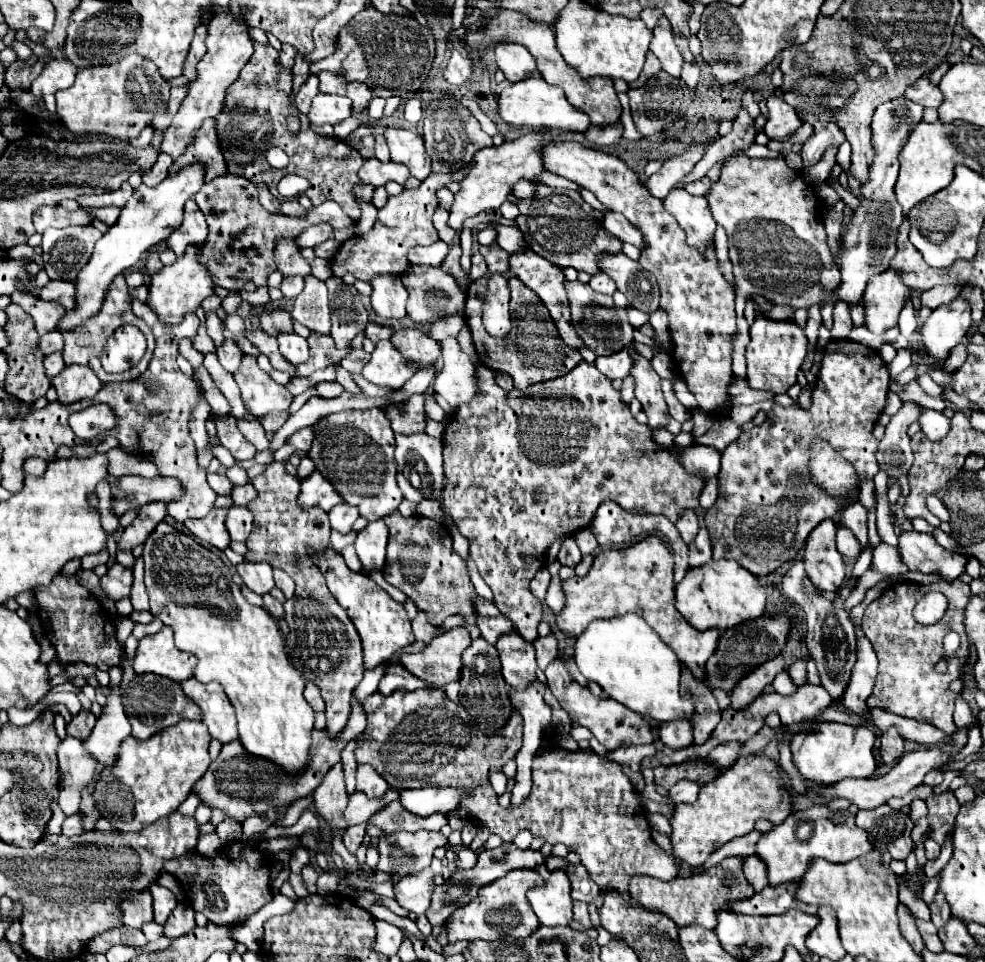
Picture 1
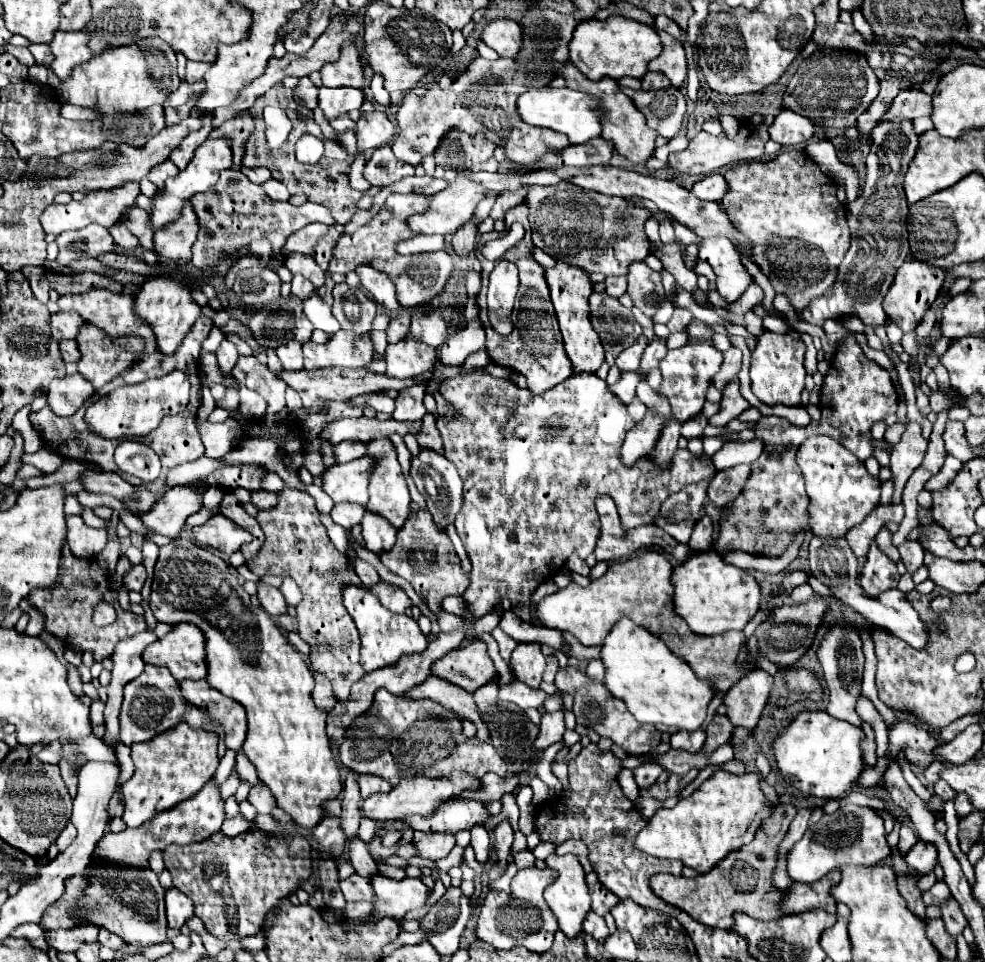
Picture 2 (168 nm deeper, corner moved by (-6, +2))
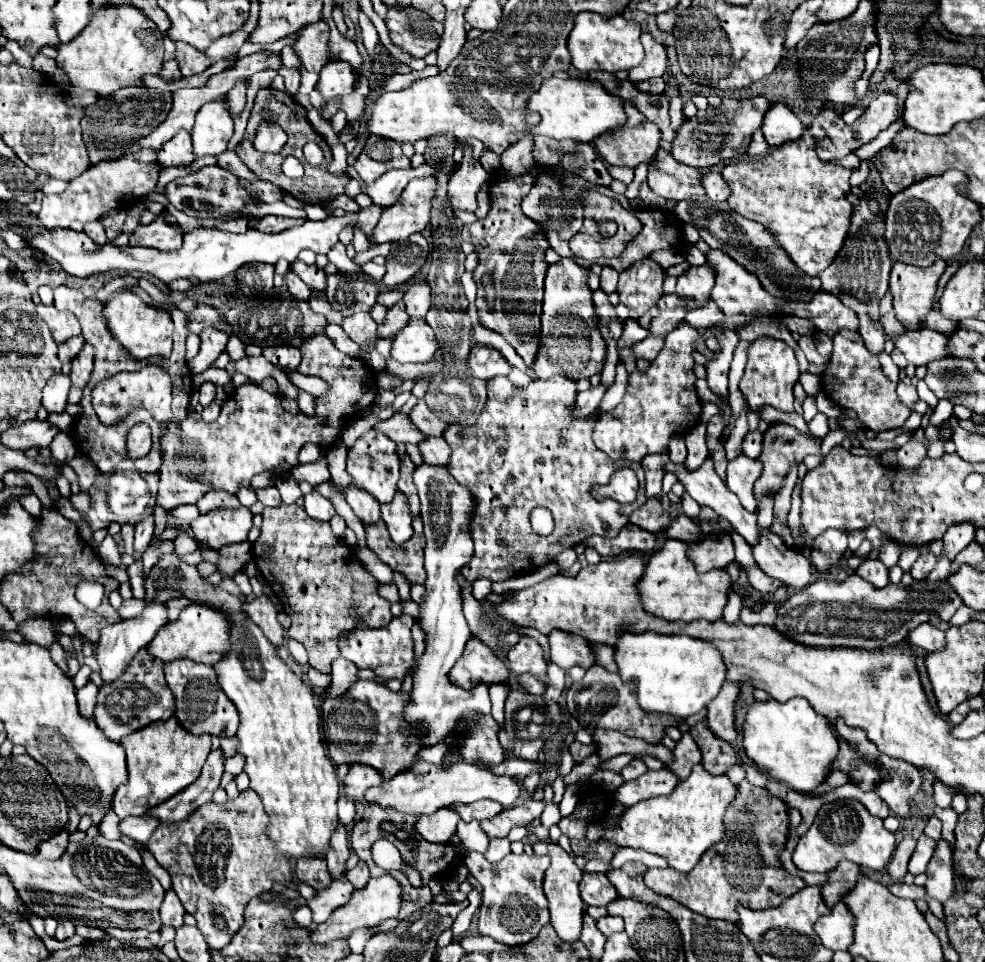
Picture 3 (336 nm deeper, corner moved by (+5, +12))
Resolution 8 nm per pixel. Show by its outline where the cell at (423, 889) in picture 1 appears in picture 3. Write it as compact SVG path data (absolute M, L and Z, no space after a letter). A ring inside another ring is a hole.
M384 874L378 880L370 878L364 890L356 890L344 906L336 908L324 924L316 926L310 932L310 940L314 940L314 944L328 944L338 938L348 938L356 928L366 928L366 926L370 928L380 924L386 918L396 918L400 904L402 904L402 886L398 884L398 880L394 880L390 874Z

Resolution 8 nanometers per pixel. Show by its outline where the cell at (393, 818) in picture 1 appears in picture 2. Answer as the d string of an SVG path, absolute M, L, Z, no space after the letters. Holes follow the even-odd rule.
M449 800L437 814L431 814L429 818L421 818L419 814L413 818L403 818L401 822L419 832L459 832L459 830L471 830L475 824L485 824L489 812L483 808L481 802L475 800Z

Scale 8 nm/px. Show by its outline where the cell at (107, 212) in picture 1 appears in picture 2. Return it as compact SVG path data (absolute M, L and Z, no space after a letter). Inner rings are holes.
M131 206L131 208L123 214L123 218L127 220L127 226L129 226L131 234L135 234L135 236L139 238L139 244L141 244L143 248L147 248L147 250L153 252L153 234L151 234L151 230L147 228L147 212L141 210L141 208L137 208L137 206Z

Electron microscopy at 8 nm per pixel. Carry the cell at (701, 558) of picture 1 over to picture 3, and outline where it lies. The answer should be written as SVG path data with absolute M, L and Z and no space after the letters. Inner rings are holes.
M684 490L684 494L682 494L682 510L688 514L688 516L696 516L698 512L700 512L700 506L698 506L698 502Z

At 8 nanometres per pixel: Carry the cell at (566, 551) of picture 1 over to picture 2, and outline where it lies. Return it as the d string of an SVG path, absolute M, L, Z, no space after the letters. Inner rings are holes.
M571 554L569 556L569 562L567 562L567 568L581 574L581 576L589 576L589 566L583 558L579 558L579 554Z

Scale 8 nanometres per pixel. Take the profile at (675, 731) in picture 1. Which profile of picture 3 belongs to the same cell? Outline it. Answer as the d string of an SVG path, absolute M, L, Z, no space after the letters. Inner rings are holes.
M688 732L682 734L682 738L676 744L676 748L672 750L672 754L674 754L674 760L666 768L670 768L670 772L674 772L674 776L678 776L678 780L684 780L690 774L692 766L702 762L702 754L698 752L698 746L694 744L694 740Z

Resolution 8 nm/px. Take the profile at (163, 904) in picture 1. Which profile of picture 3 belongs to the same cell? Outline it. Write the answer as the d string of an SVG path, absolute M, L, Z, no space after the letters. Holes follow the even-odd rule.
M168 890L166 892L166 898L162 902L162 908L160 908L160 916L162 916L162 924L164 926L172 926L172 928L180 928L184 922L184 906L180 904L178 896L174 890Z

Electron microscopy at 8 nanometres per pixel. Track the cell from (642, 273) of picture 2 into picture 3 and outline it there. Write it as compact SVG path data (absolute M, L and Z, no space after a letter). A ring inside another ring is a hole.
M644 258L620 272L620 302L642 316L664 296L664 270L652 258Z

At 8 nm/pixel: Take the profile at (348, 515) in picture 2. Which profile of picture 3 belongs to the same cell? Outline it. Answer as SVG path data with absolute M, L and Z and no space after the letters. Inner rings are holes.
M310 492L310 494L306 494L306 498L304 498L304 510L306 510L306 514L310 516L310 518L314 518L314 520L322 520L322 522L326 522L326 520L330 520L334 514L336 514L336 510L334 510L334 506L330 504L330 500L326 500L322 494L318 494L318 492Z

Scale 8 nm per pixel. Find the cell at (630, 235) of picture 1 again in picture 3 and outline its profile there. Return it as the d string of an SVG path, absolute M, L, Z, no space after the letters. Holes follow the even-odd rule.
M694 266L682 276L678 276L676 294L682 300L696 300L698 306L706 306L710 300L710 292L714 286L714 268L708 266Z

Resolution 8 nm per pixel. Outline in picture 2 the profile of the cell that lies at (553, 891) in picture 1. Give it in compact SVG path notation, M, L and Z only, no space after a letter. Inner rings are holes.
M551 854L545 862L549 868L559 872L557 880L545 888L545 902L557 916L563 934L571 938L581 932L581 922L591 904L591 896L585 884L585 872L575 854Z

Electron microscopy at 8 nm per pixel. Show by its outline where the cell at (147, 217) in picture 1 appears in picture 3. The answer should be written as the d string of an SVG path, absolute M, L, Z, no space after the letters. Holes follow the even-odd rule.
M226 96L204 104L196 114L196 124L192 130L194 154L196 156L216 156L228 148L234 132L234 120L230 116Z

